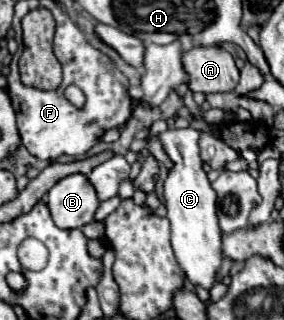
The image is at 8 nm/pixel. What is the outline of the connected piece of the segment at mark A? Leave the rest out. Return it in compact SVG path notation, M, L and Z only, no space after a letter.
M199 46L185 52L183 66L189 74L191 92L233 92L239 82L233 56L219 46Z

